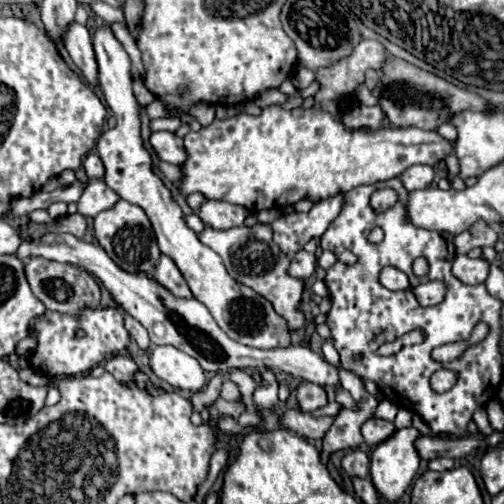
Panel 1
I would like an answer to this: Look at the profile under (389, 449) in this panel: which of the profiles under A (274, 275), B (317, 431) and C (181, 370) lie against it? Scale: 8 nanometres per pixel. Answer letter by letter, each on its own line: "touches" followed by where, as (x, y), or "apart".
A: apart
B: apart
C: apart

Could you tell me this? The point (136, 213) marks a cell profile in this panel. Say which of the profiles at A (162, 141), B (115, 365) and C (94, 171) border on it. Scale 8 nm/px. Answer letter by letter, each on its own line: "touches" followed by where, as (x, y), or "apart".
A: apart
B: apart
C: apart

